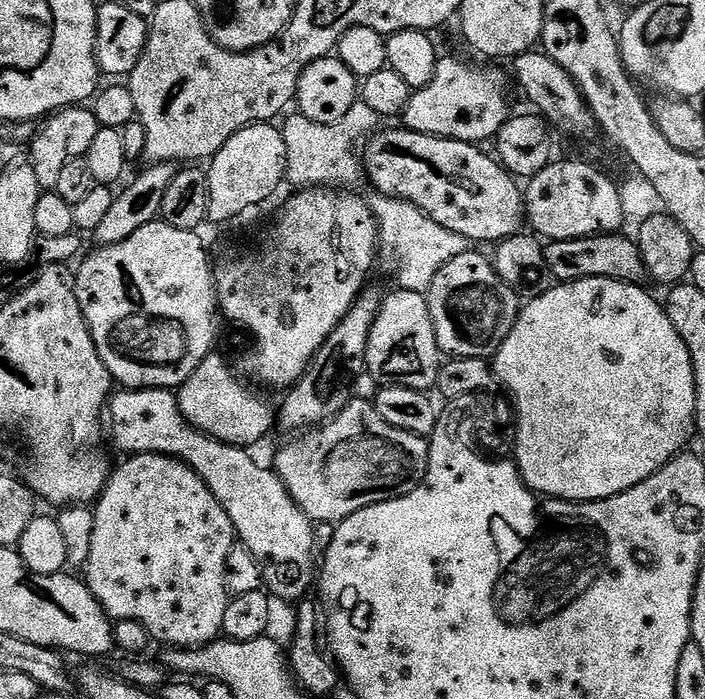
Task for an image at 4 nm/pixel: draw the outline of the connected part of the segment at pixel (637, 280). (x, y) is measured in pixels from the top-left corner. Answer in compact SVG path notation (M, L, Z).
M597 234L573 240L553 240L545 247L546 262L553 277L560 282L585 280L586 278L610 278L625 280L628 284L643 285L648 271L642 262L640 246L631 235Z

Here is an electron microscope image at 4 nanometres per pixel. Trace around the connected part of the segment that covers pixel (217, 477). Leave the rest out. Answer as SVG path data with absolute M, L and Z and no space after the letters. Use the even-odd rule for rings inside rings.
M167 388L117 391L107 401L106 424L107 420L112 444L123 454L149 452L172 456L199 474L210 494L226 510L239 543L260 561L267 591L277 601L304 598L299 596L307 594L312 576L314 580L312 551L318 547L314 521L296 505L271 467L263 468L251 456L251 451L210 438L190 426L182 414L179 399Z

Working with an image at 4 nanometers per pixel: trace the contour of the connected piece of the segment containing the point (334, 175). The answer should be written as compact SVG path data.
M362 102L350 106L346 118L338 118L338 122L333 124L310 122L310 118L305 116L292 115L282 124L286 142L287 183L292 183L291 187L296 190L321 186L335 186L341 190L355 189L355 184L360 179L363 181L366 176L362 163L362 145L381 127L382 117L374 114L374 110L370 110L370 106Z

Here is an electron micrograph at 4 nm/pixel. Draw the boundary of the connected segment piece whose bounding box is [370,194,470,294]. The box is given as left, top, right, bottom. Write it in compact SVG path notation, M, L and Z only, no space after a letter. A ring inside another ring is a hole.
M373 195L370 203L372 213L376 215L378 229L378 256L390 271L396 272L396 280L406 292L427 293L434 282L438 270L446 266L458 254L470 251L470 242L446 226L438 226L422 210L415 208L408 200L396 200L393 196Z

